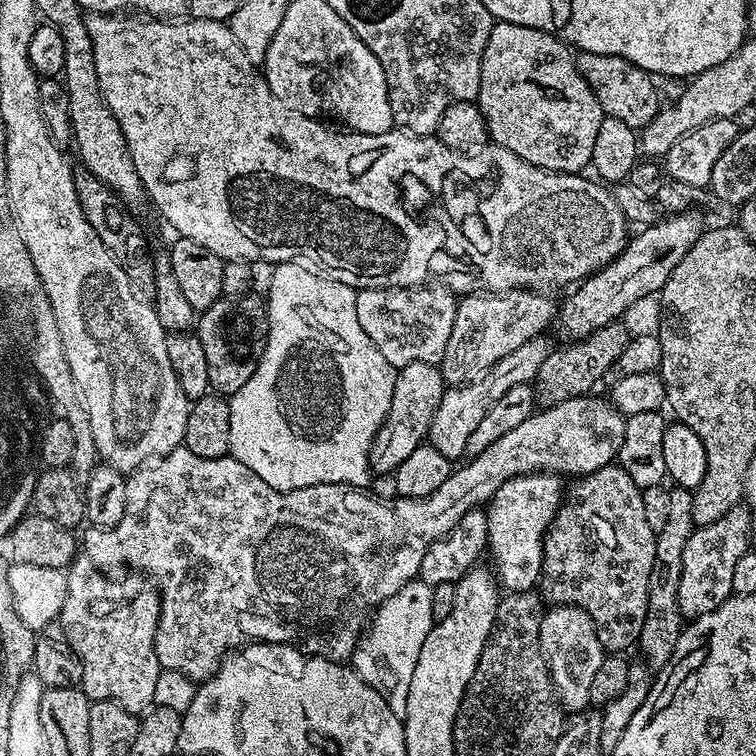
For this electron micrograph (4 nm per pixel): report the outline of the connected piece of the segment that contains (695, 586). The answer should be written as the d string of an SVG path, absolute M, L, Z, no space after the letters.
M741 502L726 510L718 522L693 527L686 550L682 550L682 578L678 578L678 610L681 616L689 621L697 620L702 614L710 614L710 610L718 610L722 602L734 595L734 565L744 552L749 551L748 535L752 532L752 524L754 518L747 504Z

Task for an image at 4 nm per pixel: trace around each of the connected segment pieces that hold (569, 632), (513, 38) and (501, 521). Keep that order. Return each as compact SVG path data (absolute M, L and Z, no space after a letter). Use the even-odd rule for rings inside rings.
M558 604L549 607L542 618L540 645L552 675L552 685L560 698L560 707L565 713L583 712L592 704L590 685L598 666L606 655L600 645L600 633L586 610L573 604Z
M505 20L493 23L482 54L478 103L493 145L510 150L510 154L518 154L518 158L548 172L580 174L591 165L594 138L605 114L598 98L594 98L594 90L590 90L578 70L573 49L557 36Z
M531 472L525 476L515 476L502 482L502 486L498 486L486 505L487 551L492 552L494 575L505 593L531 592L539 585L544 557L544 534L562 503L560 480L559 475L551 472Z

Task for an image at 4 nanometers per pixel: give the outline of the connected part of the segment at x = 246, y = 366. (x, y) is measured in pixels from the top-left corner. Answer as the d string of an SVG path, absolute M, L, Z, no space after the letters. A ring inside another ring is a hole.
M249 294L218 299L199 313L194 332L200 337L206 353L212 388L220 394L242 390L242 386L250 382L250 374L254 374L268 337L265 297Z

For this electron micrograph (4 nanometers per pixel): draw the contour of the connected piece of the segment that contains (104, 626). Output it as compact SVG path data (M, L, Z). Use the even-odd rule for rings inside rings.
M80 554L66 569L68 585L66 602L62 606L58 623L68 629L70 646L80 659L79 687L84 689L89 701L109 700L128 712L144 714L153 707L154 686L158 686L161 666L156 653L156 627L160 617L160 593L155 587L135 588L132 584L115 584L96 567L90 558Z

